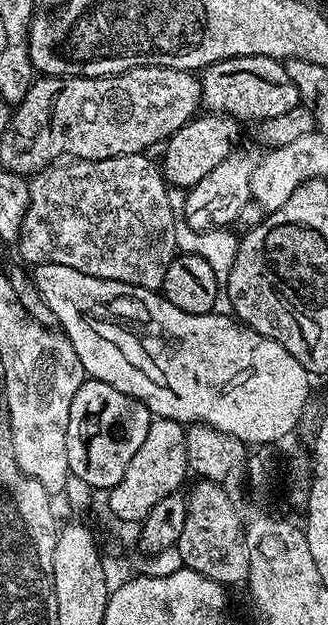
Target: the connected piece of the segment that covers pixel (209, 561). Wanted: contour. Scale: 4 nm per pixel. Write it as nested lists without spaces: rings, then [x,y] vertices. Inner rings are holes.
[[[206,480],[196,481],[195,491],[189,494],[189,509],[185,528],[177,543],[179,558],[186,569],[201,572],[209,580],[222,582],[224,587],[232,588],[246,583],[249,576],[249,552],[247,539],[243,537],[244,519],[239,519],[235,502],[223,491],[222,485]]]

